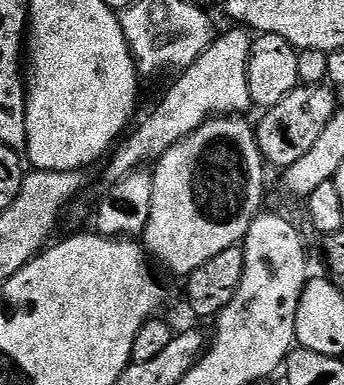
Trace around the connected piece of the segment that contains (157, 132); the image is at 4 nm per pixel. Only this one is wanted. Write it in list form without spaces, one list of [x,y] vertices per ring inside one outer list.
[[[244,28],[228,29],[232,30],[226,31],[221,38],[220,35],[213,37],[206,52],[202,52],[190,68],[179,71],[177,78],[180,79],[165,92],[164,99],[149,112],[148,119],[115,147],[112,163],[108,166],[109,183],[119,182],[121,178],[133,174],[148,164],[144,162],[163,158],[167,150],[190,136],[190,132],[202,128],[209,118],[244,116],[249,113],[247,110],[253,109],[248,83],[248,57],[252,51],[253,35]]]

